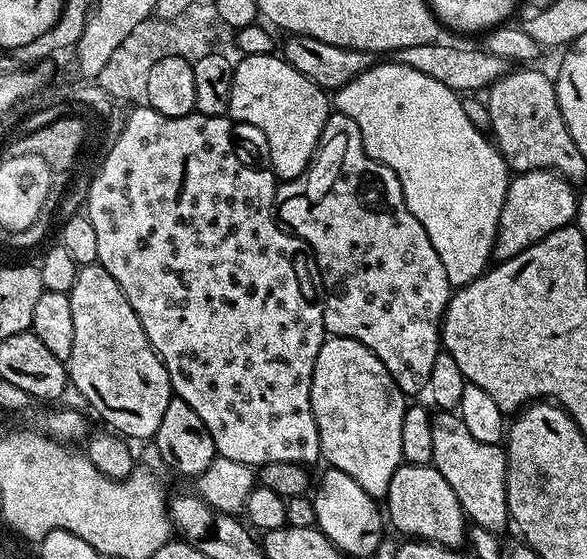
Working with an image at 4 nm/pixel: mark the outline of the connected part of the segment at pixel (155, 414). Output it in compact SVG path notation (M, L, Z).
M99 264L80 267L75 276L75 284L68 293L71 300L71 317L75 324L75 344L67 363L67 373L72 389L77 389L89 401L89 406L118 435L126 439L149 438L156 435L159 423L163 421L163 412L170 398L174 397L173 386L167 376L167 368L161 357L153 350L135 316L135 308L123 296L123 288L115 284L115 276Z

